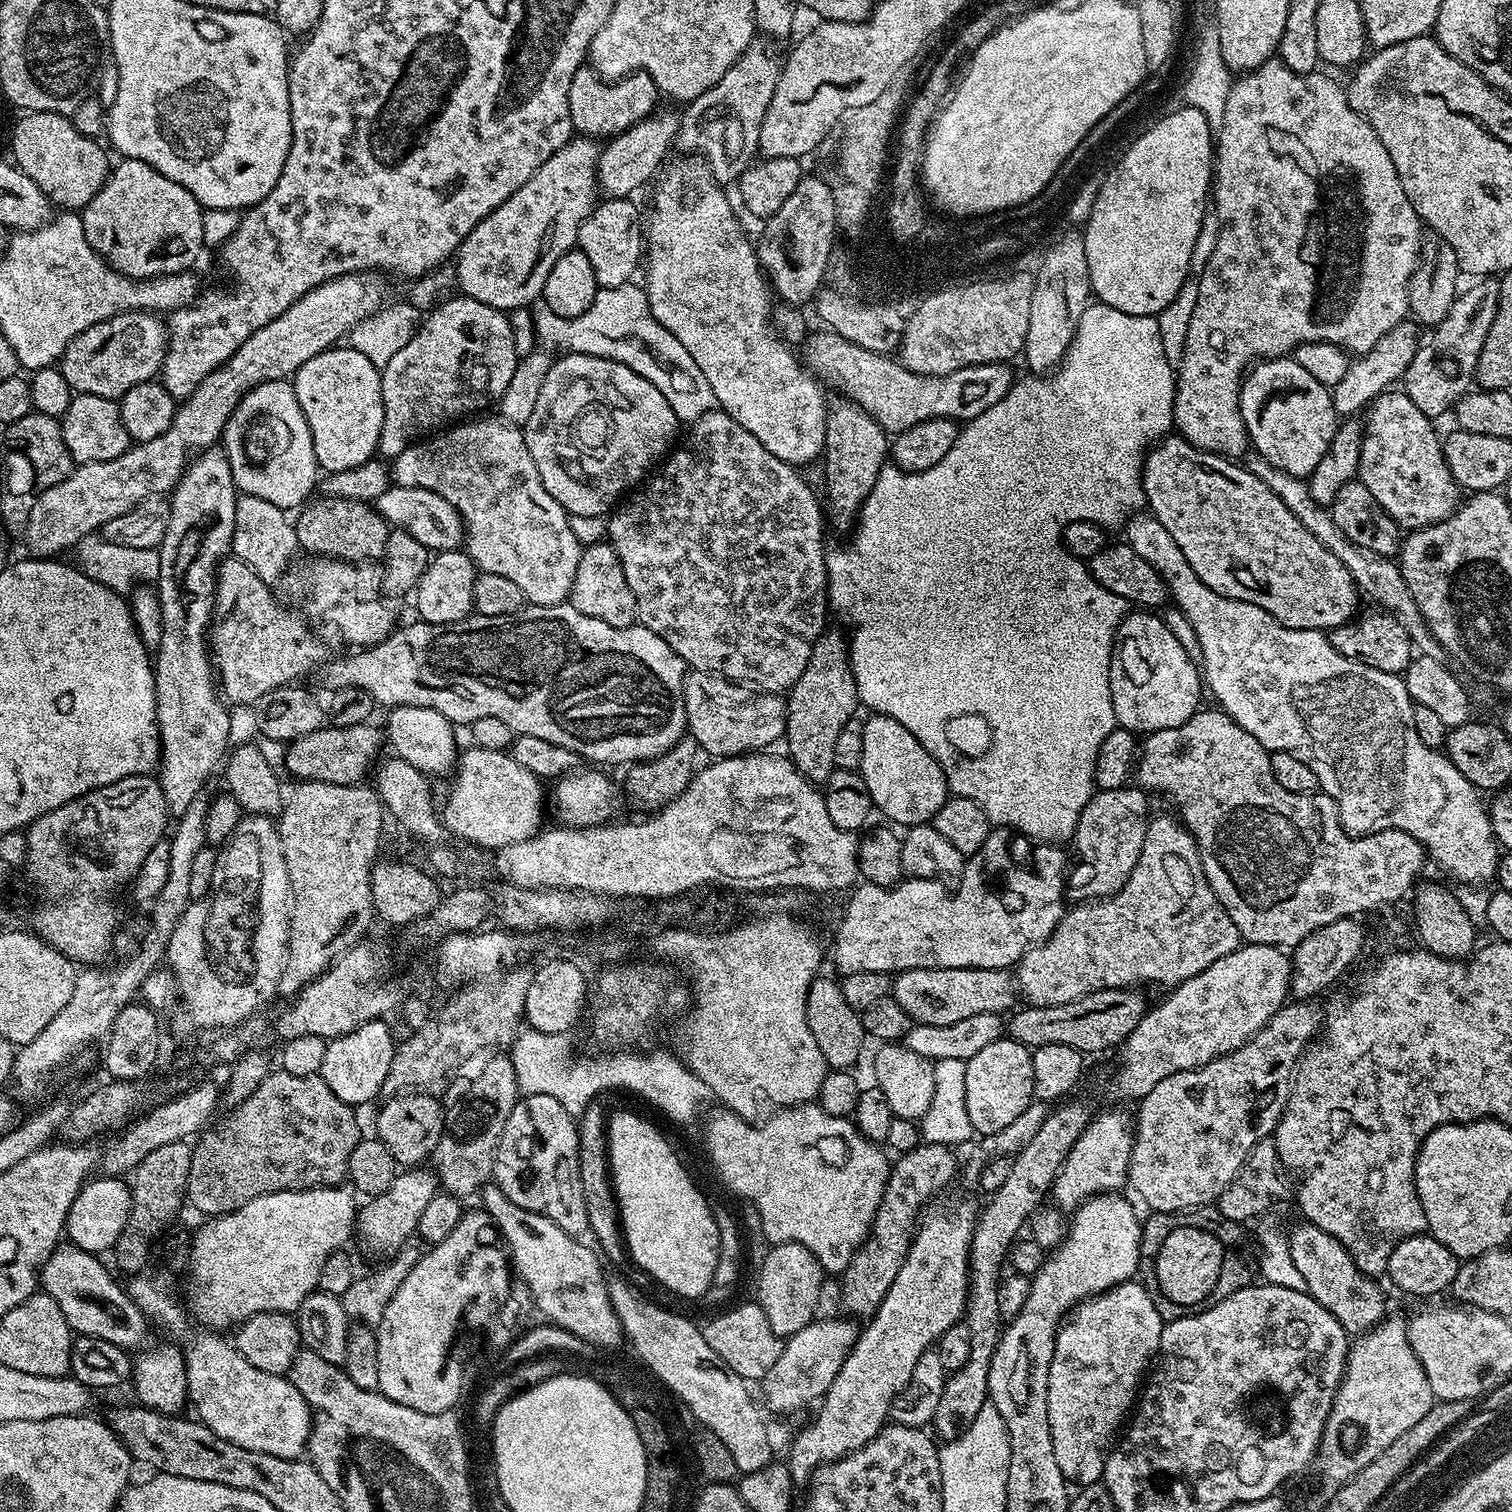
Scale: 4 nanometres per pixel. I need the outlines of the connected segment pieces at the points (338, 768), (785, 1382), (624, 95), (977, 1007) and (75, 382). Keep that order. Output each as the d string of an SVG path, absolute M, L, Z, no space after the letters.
M372 722L350 724L346 728L325 726L314 734L306 734L291 741L287 745L288 753L284 756L284 764L304 782L321 780L327 784L360 784L363 776L368 771L369 773L373 771L377 763L376 755L379 754L380 747L385 747L385 744L385 733L381 729L379 732Z
M832 1318L820 1319L805 1324L790 1335L781 1347L779 1358L760 1382L769 1406L780 1412L798 1408L810 1400L821 1399L848 1356L846 1349L832 1348L832 1344L828 1344L828 1336L832 1336Z
M582 66L574 74L574 82L570 84L570 116L572 127L577 133L589 138L611 138L632 128L640 120L653 115L656 99L662 93L656 83L645 72L634 72L622 80L609 82L601 78L591 67Z
M908 968L895 973L894 979L890 984L891 999L918 1024L948 1026L979 1012L1004 1014L1018 1000L1013 977L998 968Z
M151 311L120 312L116 316L106 318L78 334L66 346L64 355L58 361L61 374L76 394L94 394L98 398L119 401L121 396L139 384L149 383L164 365L164 351L168 349L166 324L159 315Z

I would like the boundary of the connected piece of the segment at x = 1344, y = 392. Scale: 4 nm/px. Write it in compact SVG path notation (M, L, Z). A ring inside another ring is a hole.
M1407 323L1399 324L1380 338L1371 350L1349 363L1346 374L1331 389L1332 405L1337 417L1351 417L1359 408L1360 411L1365 409L1381 392L1391 389L1395 380L1396 383L1403 381L1404 372L1410 366L1418 347L1418 340L1412 337L1408 327Z

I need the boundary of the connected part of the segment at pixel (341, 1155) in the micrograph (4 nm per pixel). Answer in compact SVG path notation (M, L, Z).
M283 1070L273 1071L260 1084L256 1093L239 1107L238 1112L236 1124L240 1128L248 1127L245 1132L239 1132L236 1128L229 1132L224 1128L217 1132L205 1131L192 1149L186 1200L204 1218L225 1216L246 1206L246 1202L254 1202L254 1198L266 1194L334 1188L349 1179L351 1154L362 1139L360 1116L356 1113L359 1111L353 1105L342 1102L342 1098L330 1090L323 1075L295 1076Z

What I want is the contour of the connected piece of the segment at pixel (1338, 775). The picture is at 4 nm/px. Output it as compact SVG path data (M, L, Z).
M1151 514L1133 515L1127 521L1127 528L1127 544L1141 558L1146 558L1146 562L1150 562L1150 566L1154 566L1154 570L1158 570L1158 574L1168 585L1171 603L1184 613L1185 618L1188 619L1190 626L1194 630L1194 634L1198 634L1198 642L1200 643L1199 659L1202 661L1202 680L1207 691L1209 688L1212 691L1213 698L1220 703L1217 705L1231 720L1238 722L1238 726L1242 726L1242 730L1254 734L1254 738L1258 738L1258 742L1263 748L1268 749L1269 753L1289 752L1294 754L1294 758L1306 762L1306 766L1310 766L1310 770L1314 770L1314 778L1319 791L1336 803L1336 809L1340 815L1340 825L1342 825L1345 832L1353 837L1358 837L1381 832L1382 830L1390 830L1391 828L1402 830L1406 834L1413 836L1418 843L1423 844L1425 853L1431 859L1433 856L1454 879L1461 880L1464 884L1484 884L1487 880L1490 880L1490 882L1496 880L1496 868L1499 866L1502 852L1492 831L1492 817L1489 809L1486 807L1485 801L1484 804L1480 801L1481 793L1478 789L1448 761L1447 755L1443 751L1428 748L1422 742L1422 738L1418 738L1418 730L1414 730L1414 718L1412 717L1414 701L1408 692L1408 685L1403 675L1395 672L1374 670L1370 666L1359 664L1342 654L1338 654L1338 650L1334 650L1334 646L1328 641L1327 635L1319 628L1288 628L1282 622L1278 622L1266 610L1262 610L1250 602L1231 600L1214 590L1210 590L1210 586L1203 584L1198 578L1198 574L1194 574L1194 570L1186 562L1186 558L1182 554L1182 550L1178 550L1174 538L1170 538L1170 534L1166 534L1166 526L1162 526L1162 522L1158 522L1155 516Z

